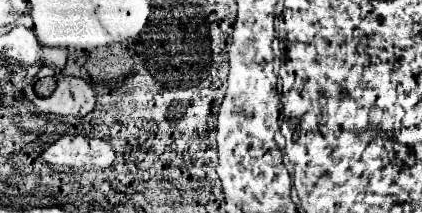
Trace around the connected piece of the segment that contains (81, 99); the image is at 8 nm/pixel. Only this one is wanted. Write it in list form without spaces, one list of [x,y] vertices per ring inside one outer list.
[[[55,74],[55,80],[57,88],[51,96],[41,98],[33,92],[33,88],[29,88],[25,90],[25,98],[29,98],[41,112],[51,112],[57,116],[83,118],[95,108],[95,92],[83,78]]]

